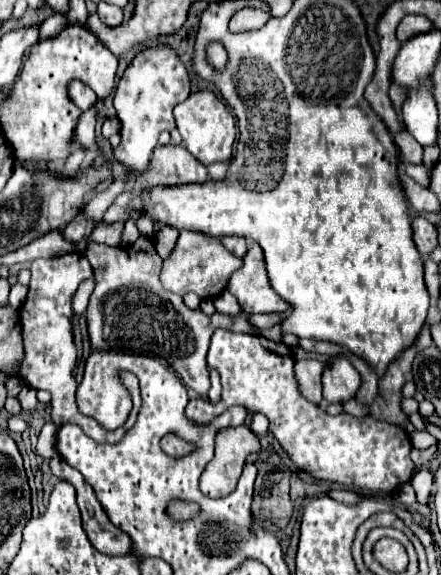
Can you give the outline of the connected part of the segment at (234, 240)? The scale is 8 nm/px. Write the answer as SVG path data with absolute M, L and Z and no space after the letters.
M223 237L221 243L223 243L223 247L227 247L237 257L243 257L247 251L247 239L245 237Z

